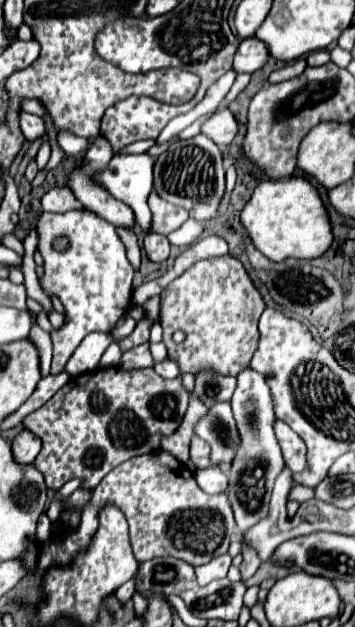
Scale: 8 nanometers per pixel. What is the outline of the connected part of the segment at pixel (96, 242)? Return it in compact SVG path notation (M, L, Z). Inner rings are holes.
M69 210L65 214L43 212L37 222L37 234L37 250L43 256L43 276L39 278L39 284L49 298L57 296L65 306L63 328L51 332L51 374L59 374L87 334L109 332L117 320L125 316L131 302L135 270L125 256L125 246L117 236L117 230L89 210ZM55 236L67 236L71 240L71 248L67 252L51 252L51 240Z

